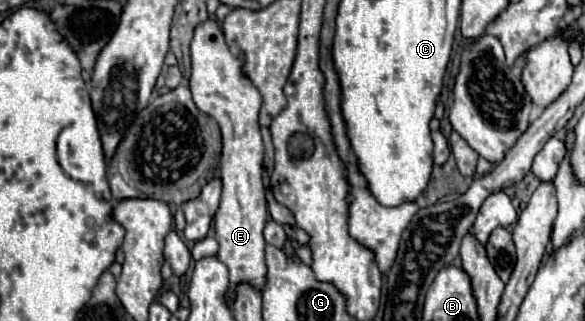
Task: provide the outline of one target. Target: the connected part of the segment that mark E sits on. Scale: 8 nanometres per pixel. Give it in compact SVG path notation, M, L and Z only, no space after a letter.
M208 18L194 28L194 38L190 44L192 72L190 72L190 90L196 106L214 116L222 130L222 156L220 156L220 174L222 174L222 200L214 216L216 240L220 242L218 258L228 266L230 272L230 300L234 300L234 280L254 280L258 288L266 282L266 264L264 264L264 246L266 240L262 230L266 226L268 208L262 186L262 136L258 124L258 112L262 106L262 96L250 78L244 74L244 54L234 56L224 40L220 22Z

